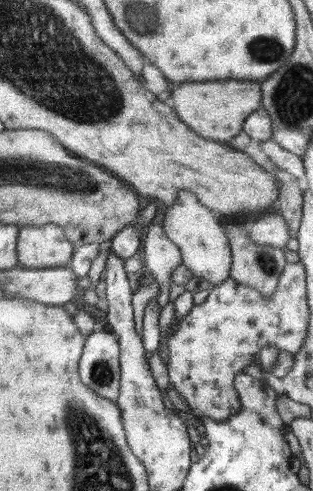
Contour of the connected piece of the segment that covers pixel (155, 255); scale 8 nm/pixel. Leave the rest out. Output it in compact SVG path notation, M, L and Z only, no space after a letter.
M154 221L146 226L144 243L141 254L142 263L155 279L159 290L156 295L156 304L162 308L168 302L171 271L181 263L181 255L176 245L165 236L162 226Z

